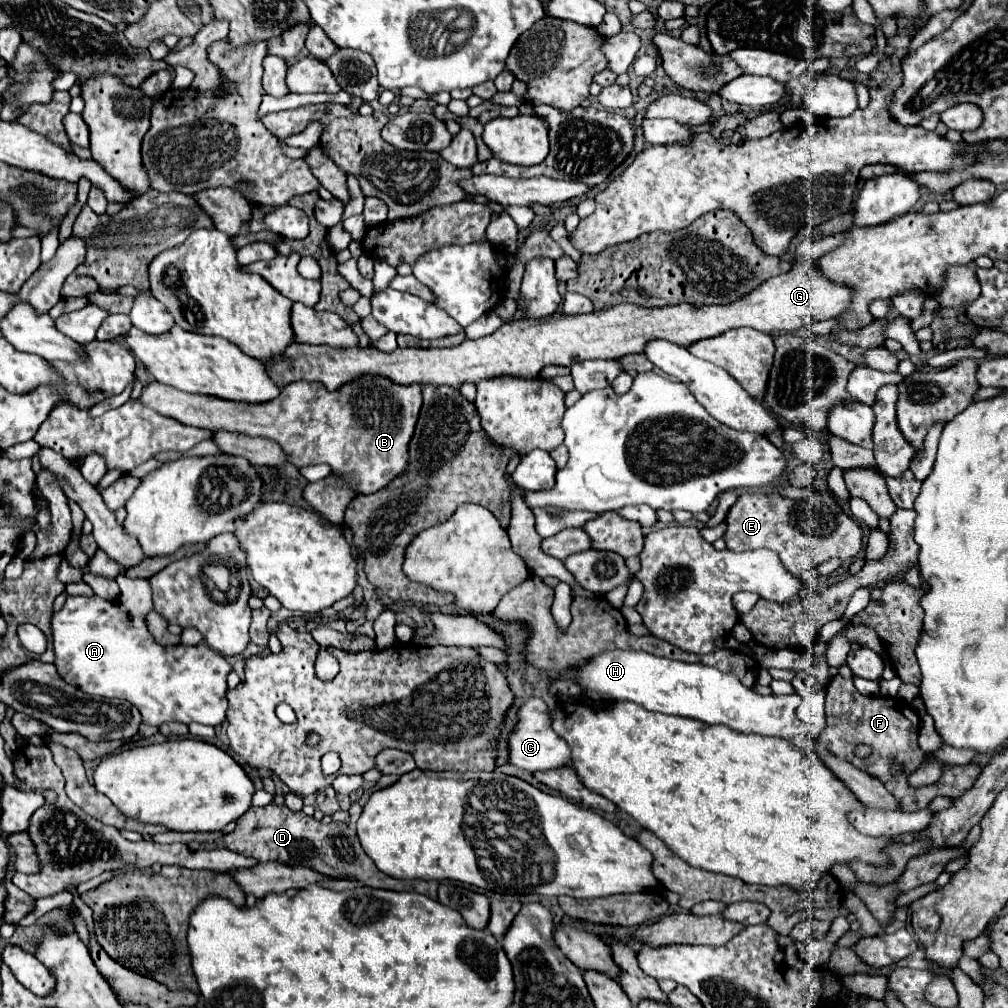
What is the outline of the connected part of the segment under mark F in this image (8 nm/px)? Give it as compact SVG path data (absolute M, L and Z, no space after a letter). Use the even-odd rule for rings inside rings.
M842 675L832 677L828 685L828 703L826 703L826 715L828 725L820 733L820 743L828 747L834 755L854 763L858 769L870 773L872 777L878 777L884 787L894 795L894 799L900 805L900 811L920 811L926 809L926 805L936 795L946 797L960 797L966 789L970 789L980 775L978 765L966 765L966 767L950 767L942 779L924 789L914 789L906 783L906 777L924 761L926 753L918 747L918 727L920 717L918 713L904 701L892 699L892 697L880 697L880 695L862 695L856 691L852 679L844 679ZM866 743L872 747L872 755L866 759L858 759L854 755L854 747Z

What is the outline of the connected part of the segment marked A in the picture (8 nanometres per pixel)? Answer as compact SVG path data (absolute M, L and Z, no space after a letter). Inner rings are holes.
M124 573L118 577L120 597L106 601L100 597L68 597L64 607L52 617L54 633L54 651L56 667L68 683L80 687L88 695L100 697L118 697L136 705L142 713L142 721L148 725L162 725L166 721L180 723L202 723L202 725L220 725L226 719L226 677L230 673L230 663L210 649L208 645L196 647L162 647L158 645L146 629L144 617L152 611L152 591L146 579L130 579Z

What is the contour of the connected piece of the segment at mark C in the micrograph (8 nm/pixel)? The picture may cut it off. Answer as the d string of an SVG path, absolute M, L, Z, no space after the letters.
M530 697L518 709L518 723L508 735L508 763L520 769L526 769L530 773L554 769L560 765L570 765L570 747L566 745L564 739L560 739L554 733L552 721L550 721L550 709L544 699Z

